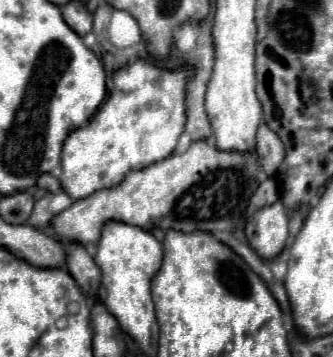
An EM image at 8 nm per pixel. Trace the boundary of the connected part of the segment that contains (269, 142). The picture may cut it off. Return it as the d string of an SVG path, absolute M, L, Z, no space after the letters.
M262 122L258 128L258 156L262 170L272 178L284 158L284 146L280 138L266 126L266 122Z

